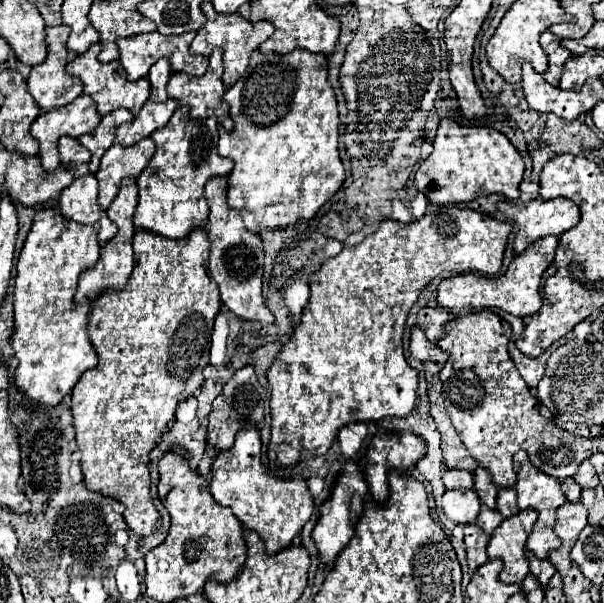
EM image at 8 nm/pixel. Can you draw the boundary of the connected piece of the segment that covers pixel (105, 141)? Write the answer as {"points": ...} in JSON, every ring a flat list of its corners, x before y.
{"points":[[114,110,106,116,102,116,100,124,96,126,96,130,92,130,90,134,78,138,80,144,90,150,92,158,90,158,90,174,96,174,98,166,100,166,100,158,102,154,112,146,114,142,114,134,116,134,116,128,118,124,124,124,124,122,132,122,132,114,126,112,126,110]]}

